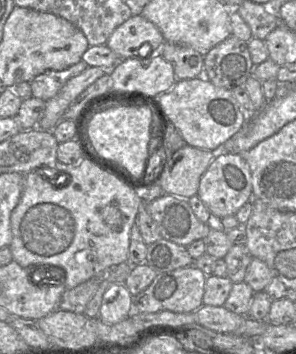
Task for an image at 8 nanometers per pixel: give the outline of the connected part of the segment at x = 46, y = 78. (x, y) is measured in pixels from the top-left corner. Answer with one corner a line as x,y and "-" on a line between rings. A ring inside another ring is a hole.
81,60
62,71
45,71
30,82
32,96
44,101
49,100
70,78
82,73
87,67
88,65

